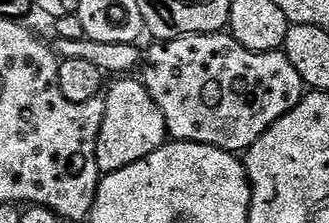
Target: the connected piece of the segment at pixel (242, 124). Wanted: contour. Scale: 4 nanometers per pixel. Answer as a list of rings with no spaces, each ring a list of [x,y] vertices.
[[[224,31],[180,35],[176,39],[153,44],[146,51],[142,82],[154,97],[158,109],[162,109],[168,122],[169,136],[182,143],[201,143],[233,153],[247,152],[254,141],[258,141],[258,137],[262,137],[262,133],[278,121],[278,117],[290,113],[290,109],[294,109],[294,105],[298,105],[306,94],[298,69],[283,50],[251,51]]]

